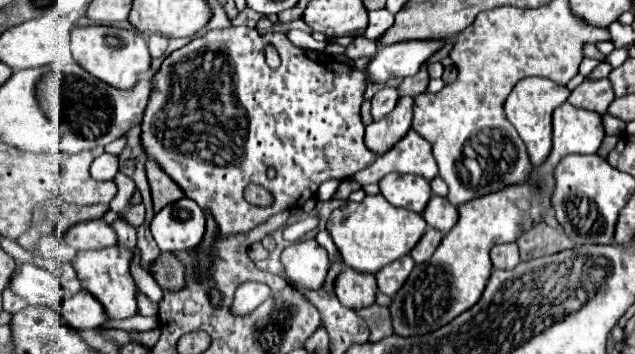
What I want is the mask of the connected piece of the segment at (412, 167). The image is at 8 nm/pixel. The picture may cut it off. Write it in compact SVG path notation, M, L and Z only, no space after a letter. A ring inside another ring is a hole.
M410 130L400 142L394 144L384 156L380 156L370 168L364 168L354 176L356 182L362 186L366 184L378 184L382 176L390 172L400 174L416 174L424 176L428 182L438 176L438 164L432 154L432 144L418 136L414 130Z

